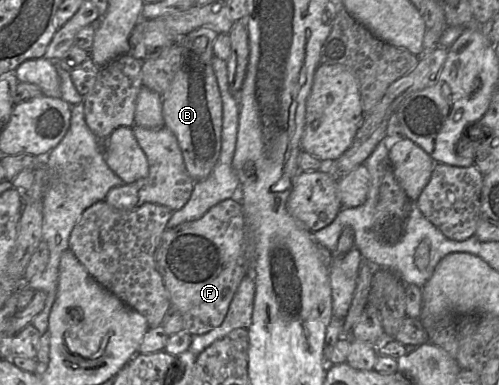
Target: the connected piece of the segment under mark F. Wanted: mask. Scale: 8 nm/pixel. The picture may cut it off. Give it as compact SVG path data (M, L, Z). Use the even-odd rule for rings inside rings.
M226 199L201 218L166 228L155 250L157 269L169 292L171 305L181 313L183 329L192 336L220 326L233 296L246 276L245 219L239 200Z

